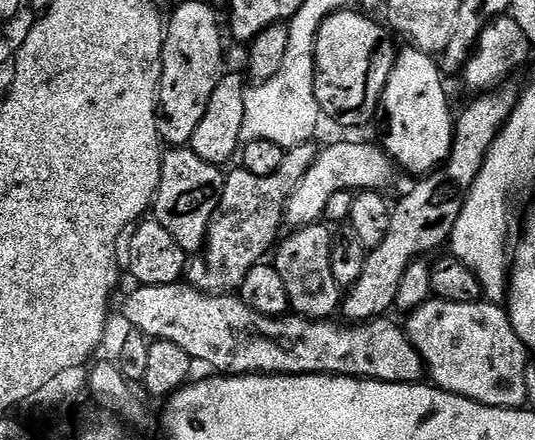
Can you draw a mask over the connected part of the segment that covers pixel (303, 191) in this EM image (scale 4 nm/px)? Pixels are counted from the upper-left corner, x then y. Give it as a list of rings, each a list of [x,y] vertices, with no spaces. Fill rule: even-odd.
[[[339,141],[328,149],[320,148],[313,167],[305,171],[305,179],[297,183],[293,195],[287,200],[285,221],[288,226],[314,225],[323,217],[329,199],[348,191],[379,191],[391,181],[393,162],[378,144],[362,145],[359,141]]]

